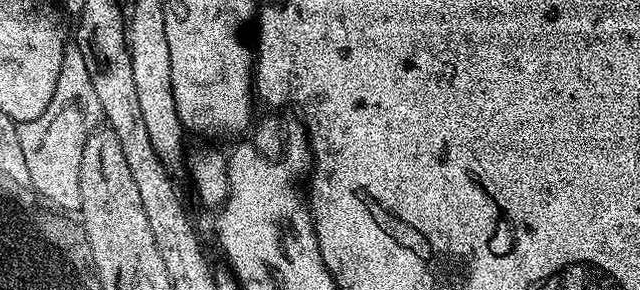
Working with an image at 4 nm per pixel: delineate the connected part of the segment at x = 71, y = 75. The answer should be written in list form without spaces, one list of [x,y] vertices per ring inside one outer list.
[[[75,45],[66,46],[51,105],[47,105],[47,109],[43,109],[35,121],[20,124],[17,129],[23,161],[27,161],[27,173],[31,173],[33,190],[53,206],[50,208],[65,213],[80,212],[79,165],[83,161],[83,145],[87,145],[87,137],[91,137],[91,133],[98,130],[102,123],[99,97],[91,86],[91,73],[87,73],[83,53],[79,53]]]

